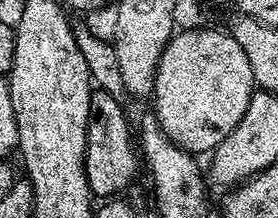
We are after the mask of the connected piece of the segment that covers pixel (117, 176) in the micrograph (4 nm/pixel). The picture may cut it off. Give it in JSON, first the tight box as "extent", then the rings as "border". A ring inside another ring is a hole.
{"extent":[83,91,141,197],"border":[[[99,91],[89,99],[87,125],[87,156],[83,162],[87,170],[87,184],[92,196],[119,197],[141,171],[141,155],[133,138],[133,127],[127,124],[123,107],[107,91]]]}

